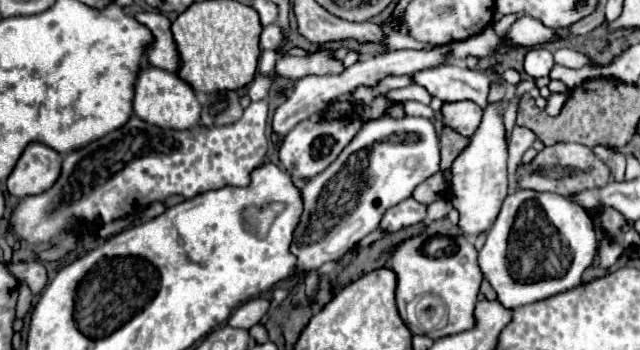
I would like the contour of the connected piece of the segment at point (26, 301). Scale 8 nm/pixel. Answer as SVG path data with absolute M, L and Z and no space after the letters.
M20 283L16 304L16 318L23 319L31 310L33 295L25 283Z

